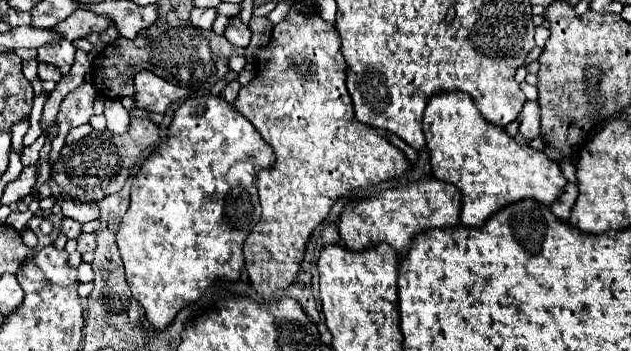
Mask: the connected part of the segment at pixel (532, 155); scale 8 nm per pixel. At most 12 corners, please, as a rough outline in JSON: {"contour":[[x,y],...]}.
{"contour":[[467,93],[433,95],[433,175],[463,195],[461,223],[567,183],[543,151],[485,121]]}

